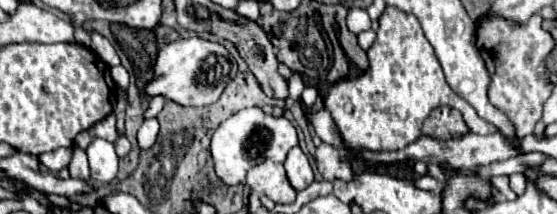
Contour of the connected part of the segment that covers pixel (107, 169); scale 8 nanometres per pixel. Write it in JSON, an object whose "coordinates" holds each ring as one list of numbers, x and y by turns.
{"coordinates":[[94,138,90,142,90,146,86,148,88,154,88,162,90,162,90,170,92,170,92,178,108,184,116,178,118,174,118,156,114,150,114,144,102,138]]}

